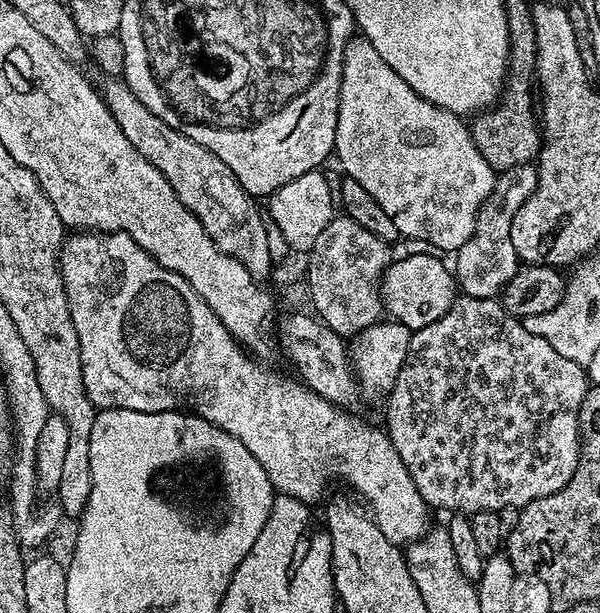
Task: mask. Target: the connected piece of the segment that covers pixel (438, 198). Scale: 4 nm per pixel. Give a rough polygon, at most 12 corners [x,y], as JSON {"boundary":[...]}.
{"boundary":[[361,34],[334,152],[399,237],[472,238],[494,168]]}

